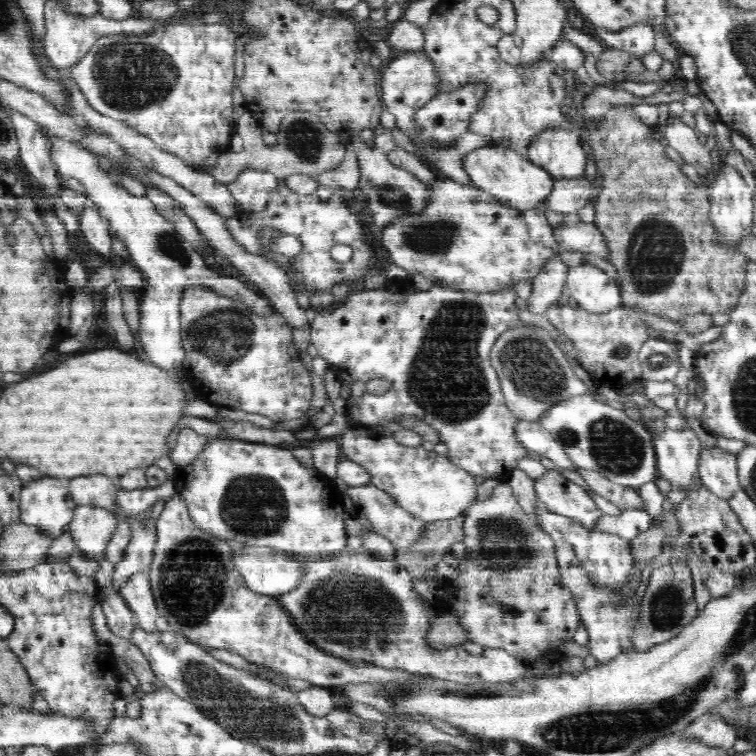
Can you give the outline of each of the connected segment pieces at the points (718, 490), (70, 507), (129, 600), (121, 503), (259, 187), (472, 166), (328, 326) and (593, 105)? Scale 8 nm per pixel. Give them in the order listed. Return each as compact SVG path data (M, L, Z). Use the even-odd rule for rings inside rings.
M720 448L702 449L699 456L698 473L702 486L720 499L729 501L739 490L736 456Z
M43 474L39 480L25 483L20 496L20 520L31 527L56 538L69 526L74 518L76 504L64 481Z
M146 573L132 574L119 592L126 601L128 608L136 614L138 626L146 632L154 632L156 619L160 614L153 597L149 575Z
M164 482L158 488L124 490L120 489L117 495L117 504L124 515L137 516L144 510L151 509L161 501L167 501L178 494L174 483Z
M245 168L232 182L227 184L227 190L231 192L234 200L240 208L246 211L262 212L267 208L269 196L278 193L274 190L277 186L277 177L271 172L255 168Z
M494 144L470 151L463 158L463 169L468 173L474 186L490 194L500 204L510 205L518 210L542 208L555 181L546 169L532 164L527 157L523 157L511 148Z
M433 284L429 289L416 290L411 288L405 290L404 288L383 288L383 289L361 289L357 288L351 291L346 297L346 300L327 313L317 313L314 320L310 321L310 344L311 351L315 355L320 355L329 364L329 368L334 370L337 379L344 385L350 387L350 398L346 400L347 414L352 419L361 423L366 427L377 426L379 428L386 426L388 422L394 421L398 416L411 415L416 416L422 422L426 422L426 425L430 425L430 428L434 429L440 437L439 443L445 444L448 448L448 454L446 458L450 459L454 467L466 471L472 476L480 476L485 480L491 479L506 479L509 480L513 470L518 469L518 461L523 458L527 458L529 452L526 448L516 439L516 425L518 419L512 415L510 409L506 406L504 395L501 391L499 378L496 371L492 368L489 354L496 342L496 339L506 331L510 329L523 327L524 322L520 321L518 317L518 307L516 307L516 291L512 286L510 288L504 288L500 292L468 292L466 290L450 290L445 285ZM370 380L389 380L391 382L391 389L381 395L374 395L366 391L366 382Z
M594 85L593 94L583 100L583 109L587 119L599 121L612 107L642 104L642 97L634 96L623 90L613 90L602 85Z

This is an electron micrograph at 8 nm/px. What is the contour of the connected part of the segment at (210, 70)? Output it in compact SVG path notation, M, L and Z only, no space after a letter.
M223 22L193 26L170 24L151 33L114 34L98 39L92 48L74 64L70 78L78 84L89 105L114 120L125 122L130 128L147 136L160 150L173 154L199 168L214 152L229 151L234 120L233 88L240 71L239 48L242 37Z

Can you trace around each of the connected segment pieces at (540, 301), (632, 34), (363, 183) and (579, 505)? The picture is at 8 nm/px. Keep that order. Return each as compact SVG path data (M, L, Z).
M558 246L558 252L546 262L542 272L531 280L532 292L527 302L528 312L544 315L552 303L557 303L558 298L565 291L565 280L569 268L560 259L563 251L559 250Z
M637 24L620 31L595 27L596 36L600 38L600 42L636 57L643 57L654 50L656 30L644 24Z
M360 136L352 137L345 146L350 152L356 154L358 168L360 170L359 185L360 194L365 198L367 210L374 219L374 230L381 231L388 224L396 222L404 215L419 213L429 201L428 184L418 180L416 176L394 166L381 150L368 147L368 142Z
M546 471L536 480L535 492L538 502L551 513L566 516L586 527L597 523L603 515L582 486L569 482L557 471Z

